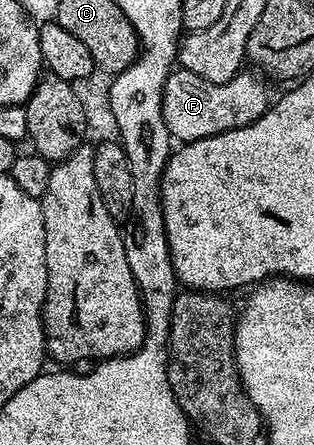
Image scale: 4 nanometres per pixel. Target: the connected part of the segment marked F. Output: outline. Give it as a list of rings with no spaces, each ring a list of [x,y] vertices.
[[[179,67],[173,68],[164,88],[164,122],[177,142],[206,139],[238,127],[253,125],[274,104],[274,92],[259,72],[241,71],[226,83],[210,83]]]

